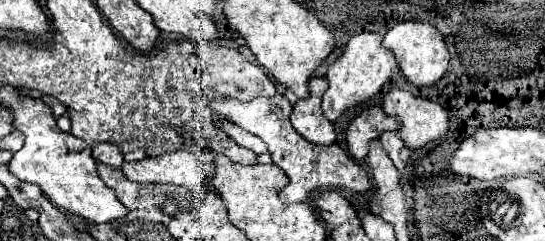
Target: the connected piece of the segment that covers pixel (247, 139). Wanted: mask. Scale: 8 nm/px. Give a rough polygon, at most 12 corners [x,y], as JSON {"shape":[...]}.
{"shape":[[221,120],[219,128],[239,146],[255,154],[267,152],[255,134]]}

